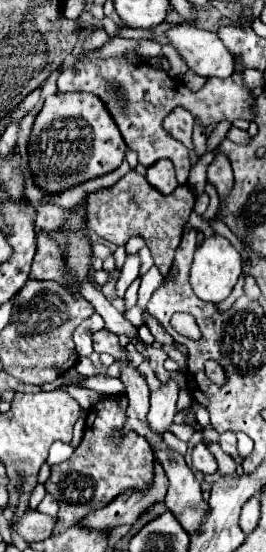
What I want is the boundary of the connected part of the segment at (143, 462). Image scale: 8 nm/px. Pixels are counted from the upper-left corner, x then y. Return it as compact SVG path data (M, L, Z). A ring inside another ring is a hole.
M108 396L106 400L96 404L86 418L86 432L78 450L66 462L52 466L50 478L46 482L46 492L52 494L60 504L54 534L80 524L90 512L104 508L126 490L150 488L150 482L154 478L154 454L150 444L132 430L122 434L118 446L112 444L112 434L124 430L126 408L126 396Z

